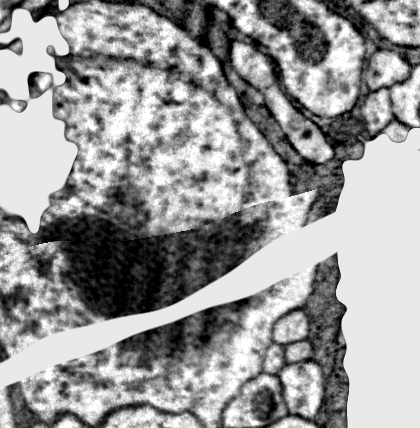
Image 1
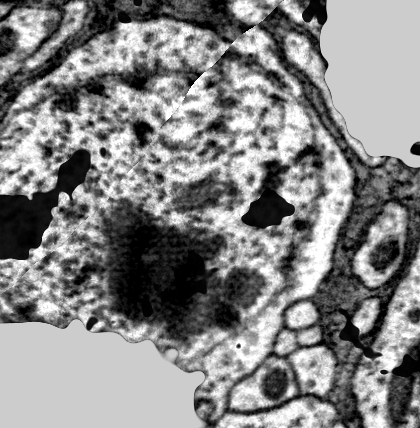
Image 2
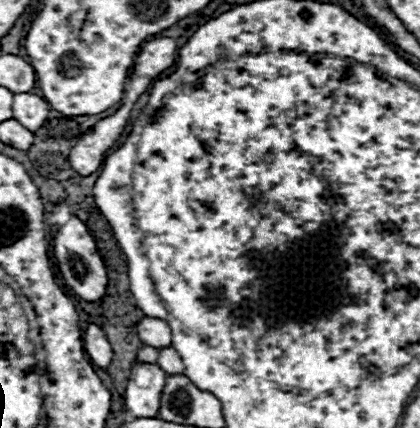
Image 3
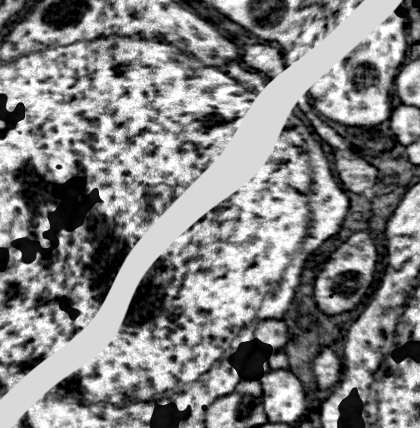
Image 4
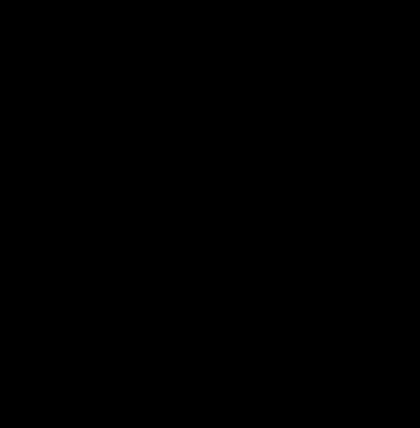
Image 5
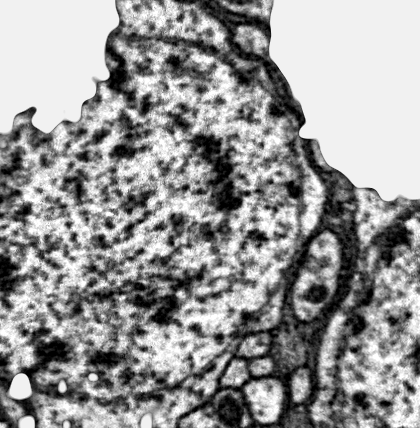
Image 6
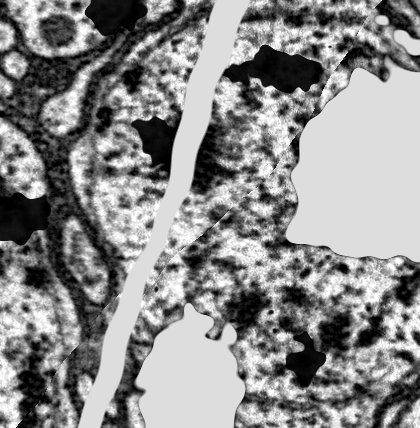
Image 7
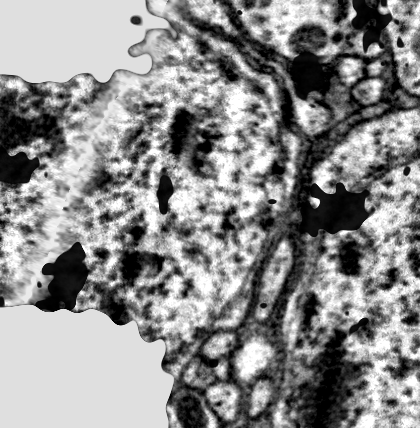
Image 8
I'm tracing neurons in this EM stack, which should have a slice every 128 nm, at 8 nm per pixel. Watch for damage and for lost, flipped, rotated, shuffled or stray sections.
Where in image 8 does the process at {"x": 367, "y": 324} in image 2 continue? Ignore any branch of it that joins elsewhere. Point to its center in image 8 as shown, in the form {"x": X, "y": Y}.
{"x": 261, "y": 396}

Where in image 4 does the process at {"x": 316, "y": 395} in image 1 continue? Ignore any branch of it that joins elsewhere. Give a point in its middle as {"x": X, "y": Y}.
{"x": 282, "y": 396}

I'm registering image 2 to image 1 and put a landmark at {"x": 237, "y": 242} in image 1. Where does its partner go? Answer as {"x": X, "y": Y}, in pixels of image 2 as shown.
{"x": 266, "y": 249}

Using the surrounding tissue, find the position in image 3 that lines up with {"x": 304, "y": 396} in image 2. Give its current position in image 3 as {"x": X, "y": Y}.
{"x": 149, "y": 410}

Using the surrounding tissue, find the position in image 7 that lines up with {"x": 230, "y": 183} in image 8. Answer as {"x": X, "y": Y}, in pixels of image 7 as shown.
{"x": 141, "y": 189}

